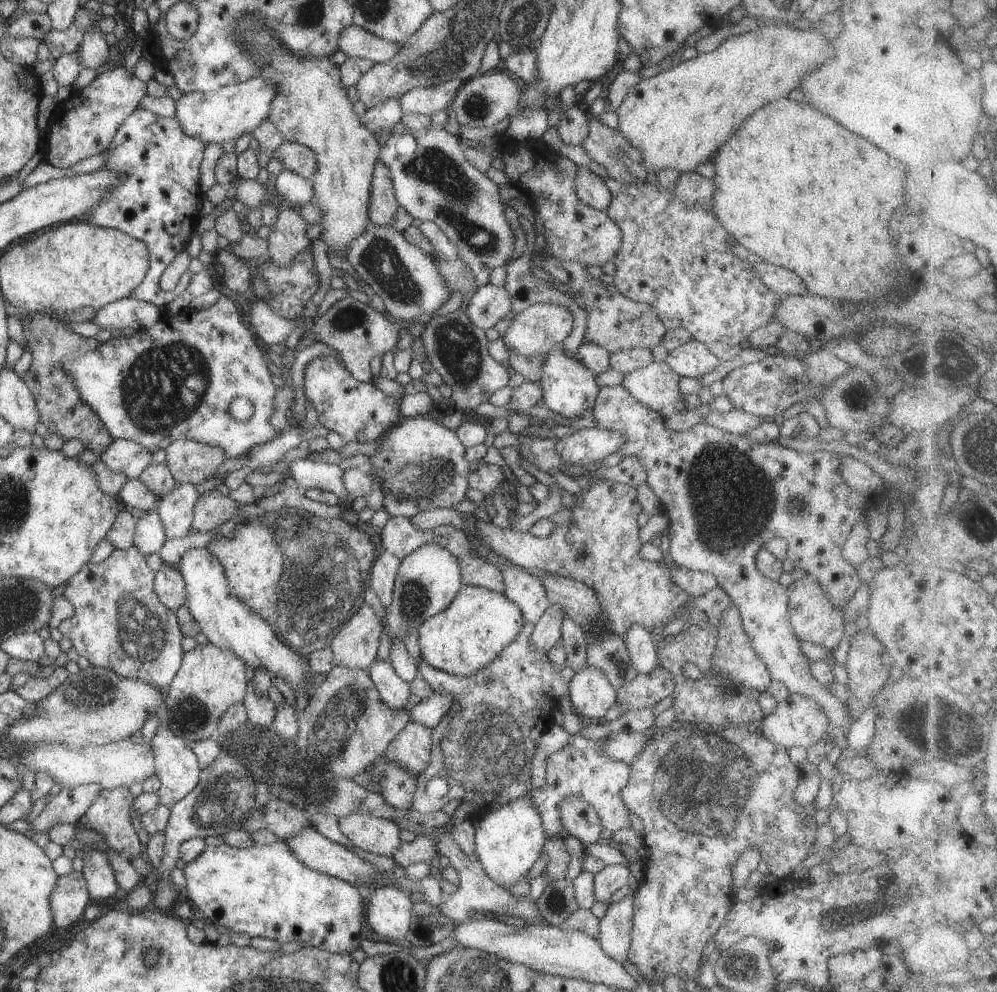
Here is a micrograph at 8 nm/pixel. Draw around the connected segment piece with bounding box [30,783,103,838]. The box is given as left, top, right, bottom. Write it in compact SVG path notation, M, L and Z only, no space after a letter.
M90 783L54 791L52 801L46 804L41 814L30 823L34 827L34 837L39 833L48 833L56 824L76 824L98 798L102 789L98 783Z

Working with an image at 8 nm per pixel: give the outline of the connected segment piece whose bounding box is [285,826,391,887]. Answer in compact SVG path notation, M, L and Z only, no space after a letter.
M314 826L304 827L297 833L290 835L285 840L285 843L294 851L297 859L301 860L302 864L305 864L308 868L321 872L325 875L345 880L354 886L356 886L358 882L364 882L364 880L367 880L370 883L372 882L372 878L378 882L378 887L386 886L387 876L391 875L376 869L373 864L361 859L356 853L353 853L344 845L338 844L332 839L326 838L323 834L320 834Z

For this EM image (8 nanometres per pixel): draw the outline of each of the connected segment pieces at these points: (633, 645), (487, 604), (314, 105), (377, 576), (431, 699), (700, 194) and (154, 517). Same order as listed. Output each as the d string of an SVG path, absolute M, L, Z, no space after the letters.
M632 625L623 636L629 652L631 665L638 676L651 673L658 665L657 647L651 632L642 625Z
M462 585L448 608L421 624L418 641L421 658L438 670L470 676L490 664L518 636L524 623L520 607L503 592Z
M250 13L241 14L237 18L237 23L235 24L234 34L237 37L238 41L241 41L241 49L247 53L250 57L255 59L255 63L261 70L259 76L261 76L266 81L270 83L274 83L277 85L277 95L274 95L274 98L271 102L270 112L268 115L267 120L272 122L274 126L277 126L277 129L282 134L284 140L286 141L293 141L294 143L300 143L308 148L311 148L312 151L315 152L317 158L317 171L313 174L312 178L310 179L313 184L313 191L314 191L314 200L316 204L321 208L322 211L322 218L321 218L321 237L323 238L324 242L328 246L328 252L332 250L338 256L338 260L345 259L345 256L349 252L350 244L352 244L353 240L356 237L359 237L367 228L370 226L369 220L369 202L370 202L370 191L372 186L372 179L373 179L373 172L375 169L375 164L379 160L379 150L380 150L380 143L376 140L376 136L374 133L360 120L358 115L354 112L354 105L348 99L348 94L346 93L347 88L342 86L341 83L341 72L339 67L334 65L330 62L328 57L322 57L321 59L315 59L314 57L309 57L306 55L305 57L297 57L296 55L291 55L290 51L287 51L281 40L279 39L278 35L275 35L274 31L267 31L266 27L263 27L262 23L256 23L257 18Z
M386 551L385 554L375 557L371 568L369 585L378 595L385 610L390 606L392 600L395 578L400 563L399 558Z
M433 691L430 696L421 699L412 709L410 708L411 720L433 729L454 702L455 698L450 693Z
M685 172L680 174L674 188L656 186L647 181L638 185L623 185L615 179L608 177L604 182L611 190L611 203L608 205L606 212L608 216L614 220L621 230L622 244L614 256L613 261L617 266L614 276L613 285L617 288L621 295L627 299L635 300L636 303L650 304L658 313L659 319L664 323L667 330L683 328L691 332L692 338L698 342L708 344L717 341L726 343L727 345L744 345L749 336L758 327L764 326L773 320L776 309L779 306L780 296L772 292L761 280L760 277L753 271L753 266L748 261L740 259L737 255L732 254L732 246L737 244L737 240L722 226L719 218L715 215L713 209L713 196L715 186L710 177L703 177L696 172Z
M151 509L147 510L137 520L133 544L146 556L159 552L166 539L165 526L163 525L159 512L152 511Z

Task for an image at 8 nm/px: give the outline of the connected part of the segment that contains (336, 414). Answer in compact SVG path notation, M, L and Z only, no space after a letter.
M334 355L316 357L305 367L305 396L319 416L319 426L337 432L346 442L366 444L378 440L383 432L389 432L402 420L400 396L392 396L378 390L372 383L358 382Z

